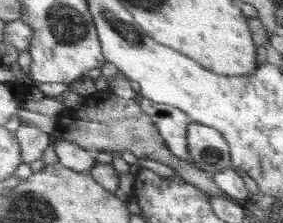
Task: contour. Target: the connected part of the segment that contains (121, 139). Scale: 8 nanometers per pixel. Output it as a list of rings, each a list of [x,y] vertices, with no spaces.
[[[113,90],[98,91],[85,101],[80,109],[67,109],[59,116],[55,129],[51,134],[53,142],[68,140],[88,148],[92,152],[106,151],[119,154],[124,150],[131,151],[138,158],[149,158],[167,164],[177,177],[186,183],[196,185],[208,196],[223,196],[226,194],[217,185],[211,176],[203,173],[200,168],[179,157],[176,157],[167,148],[161,136],[159,127],[147,111],[143,110],[139,99],[128,99],[115,94]]]

